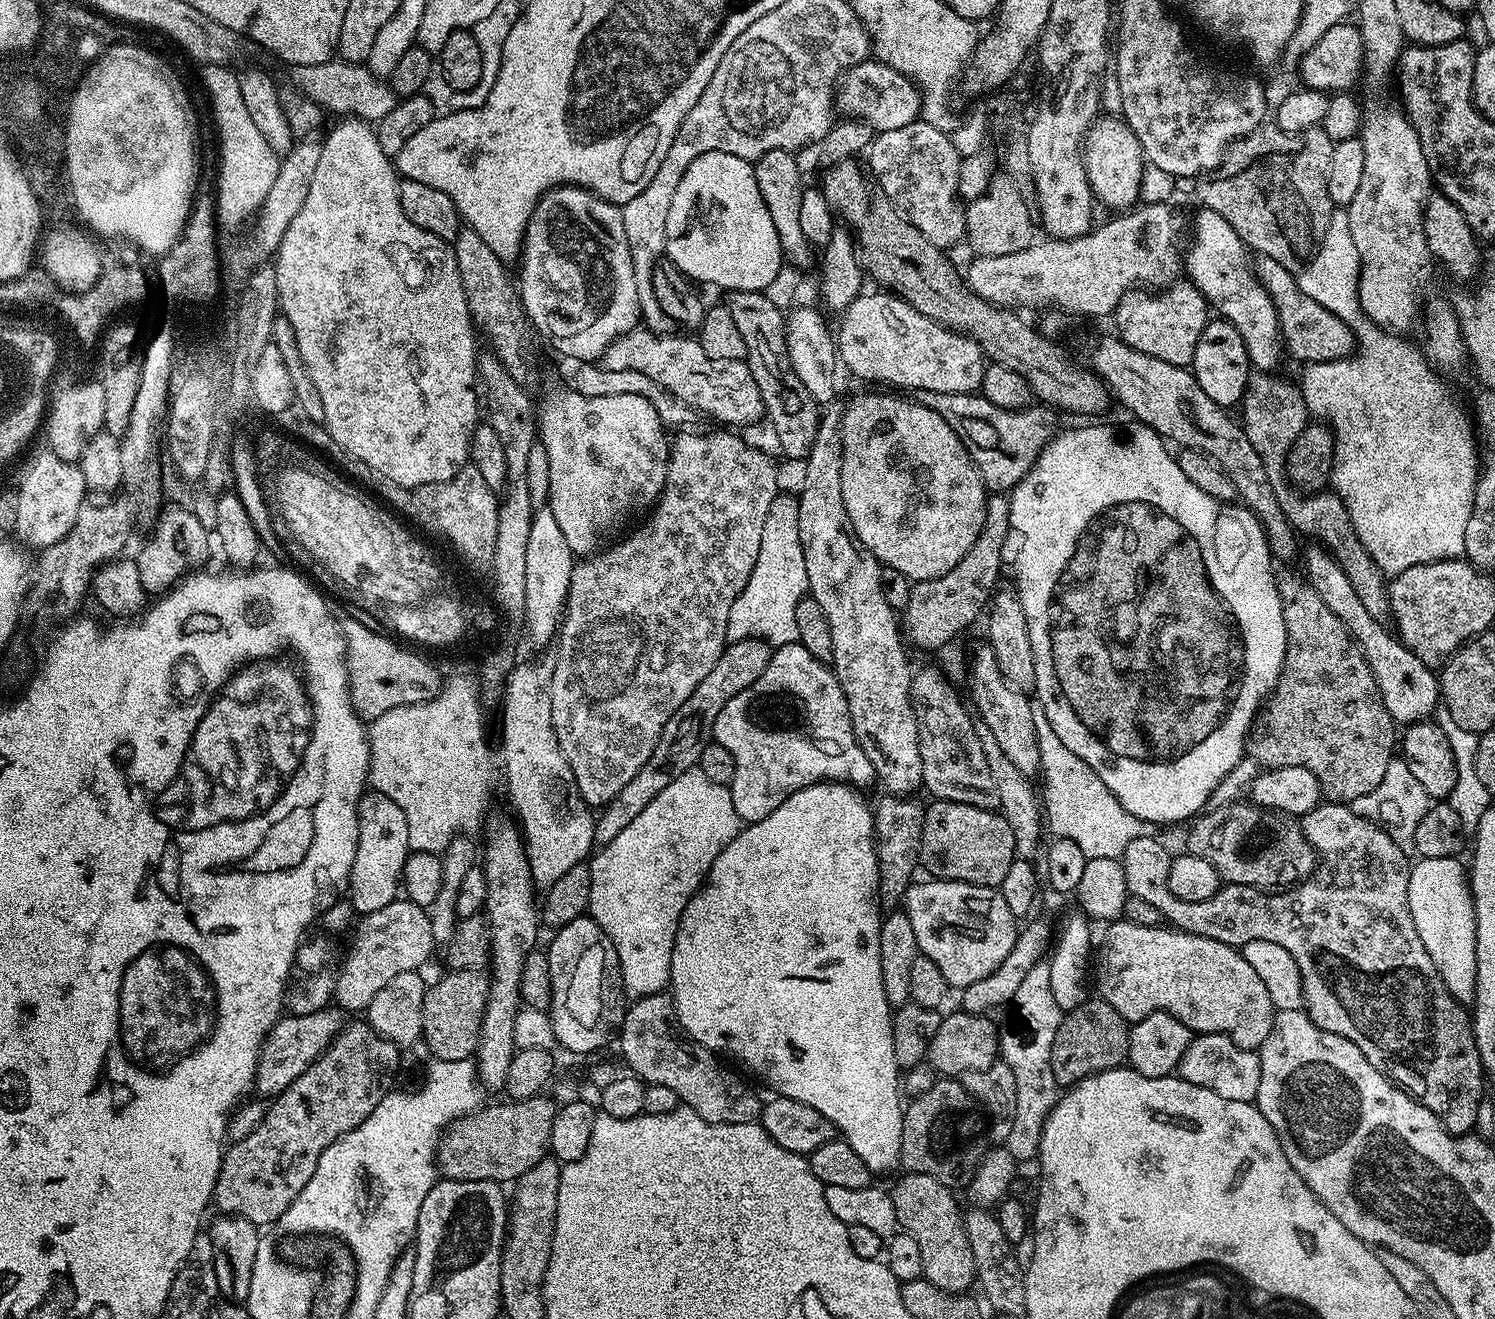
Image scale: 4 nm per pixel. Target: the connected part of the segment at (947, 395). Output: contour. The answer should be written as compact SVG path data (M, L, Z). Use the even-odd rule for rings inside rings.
M915 390L916 403L939 414L954 434L966 446L974 466L984 480L985 488L996 494L1008 494L1034 466L1042 450L1052 439L1056 428L1057 413L1047 406L1029 406L1006 410L994 406L985 396L976 392L939 392Z

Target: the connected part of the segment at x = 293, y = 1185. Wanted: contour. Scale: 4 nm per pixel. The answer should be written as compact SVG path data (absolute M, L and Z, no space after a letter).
M363 1019L353 1020L356 1020L353 1024L352 1021L345 1023L332 1045L271 1101L272 1106L270 1104L267 1107L260 1125L225 1151L214 1193L215 1207L220 1207L219 1211L223 1215L238 1216L257 1226L275 1225L282 1214L288 1212L298 1194L302 1194L306 1182L317 1175L324 1151L326 1156L341 1136L353 1132L376 1109L378 1102L382 1102L382 1098L393 1091L395 1084L392 1083L400 1072L401 1049L394 1042L379 1036Z

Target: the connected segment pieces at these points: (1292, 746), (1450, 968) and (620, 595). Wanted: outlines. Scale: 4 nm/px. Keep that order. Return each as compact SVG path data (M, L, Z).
M1284 572L1276 576L1282 618L1286 622L1286 658L1276 687L1272 689L1271 696L1263 705L1262 714L1257 715L1248 734L1246 752L1268 770L1295 764L1302 766L1314 774L1320 783L1321 793L1329 801L1351 802L1354 798L1362 798L1362 794L1370 794L1370 790L1382 782L1382 774L1386 774L1386 766L1390 766L1394 758L1398 728L1380 701L1380 691L1355 638L1349 634L1346 626L1342 626L1342 622L1338 622L1330 606L1318 598L1307 579L1297 572Z
M1454 856L1417 859L1408 873L1408 905L1410 914L1414 918L1414 930L1418 930L1418 938L1422 938L1422 946L1426 946L1426 954L1430 954L1430 962L1434 962L1434 970L1438 970L1438 978L1459 1004L1468 1006L1476 997L1476 971L1478 970L1476 919L1472 887L1468 884L1465 865L1460 865L1460 862Z
M718 430L722 432L684 432L677 440L673 439L670 444L670 451L668 453L668 469L666 470L666 482L664 483L664 490L660 494L660 499L656 501L654 507L647 513L648 521L637 530L633 536L625 535L624 541L621 544L613 543L612 549L609 552L605 550L597 551L595 554L581 559L579 563L573 567L572 577L570 578L570 590L568 591L568 602L564 606L564 615L562 623L558 629L558 639L554 644L554 655L556 657L556 665L554 666L554 678L552 679L552 689L550 690L550 702L552 703L552 725L554 726L554 734L558 738L558 746L560 753L568 761L568 769L572 772L575 791L579 792L580 799L588 805L589 809L600 810L611 802L616 794L624 786L629 785L630 780L638 774L638 770L642 769L646 760L650 758L650 754L654 751L655 743L659 740L659 735L662 734L663 727L670 722L670 718L678 710L680 706L692 694L694 688L698 686L702 678L713 669L715 662L717 662L719 655L722 654L724 647L729 643L728 638L728 623L730 622L730 606L734 606L734 602L738 598L738 594L742 594L742 590L746 586L746 582L750 582L750 574L754 570L754 562L758 562L758 550L762 546L762 526L766 526L766 514L770 510L770 506L774 502L774 498L781 491L780 476L776 473L776 464L763 452L760 448L751 448L746 441L732 430Z

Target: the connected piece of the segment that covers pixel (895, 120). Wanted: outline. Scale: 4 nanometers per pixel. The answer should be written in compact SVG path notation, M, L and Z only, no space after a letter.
M869 58L861 64L853 64L844 73L838 92L838 112L841 117L850 120L864 120L881 133L898 130L898 126L910 126L921 119L921 101L920 89L906 74L886 66L881 60Z

